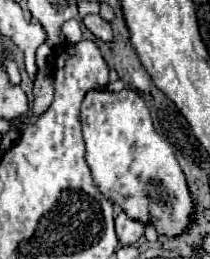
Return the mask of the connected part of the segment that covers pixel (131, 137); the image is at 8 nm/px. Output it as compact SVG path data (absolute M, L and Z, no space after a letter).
M124 88L122 92L110 92L110 90L90 90L82 102L82 132L86 142L86 162L92 170L94 182L98 184L100 192L110 198L112 202L120 204L122 210L134 218L142 220L144 224L152 224L158 234L180 234L190 222L192 214L192 198L184 180L184 174L176 162L176 156L170 148L170 144L154 130L150 112L144 104L144 100L138 96L138 92Z

